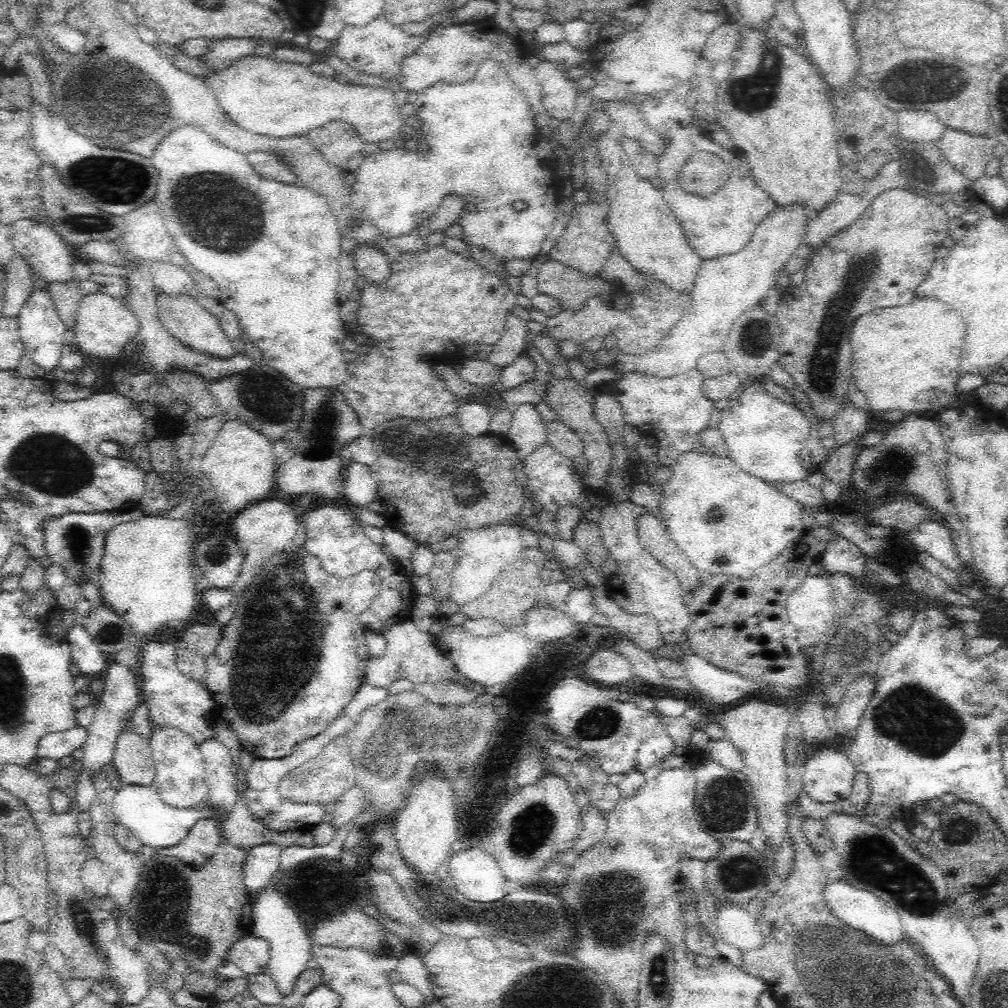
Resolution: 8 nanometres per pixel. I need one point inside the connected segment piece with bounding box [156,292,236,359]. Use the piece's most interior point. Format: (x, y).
(195, 327)

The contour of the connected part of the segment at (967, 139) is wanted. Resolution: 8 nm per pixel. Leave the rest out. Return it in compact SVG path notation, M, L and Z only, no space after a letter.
M946 128L944 136L936 143L944 158L968 180L986 176L986 164L994 158L998 144L996 137L973 136L956 129Z

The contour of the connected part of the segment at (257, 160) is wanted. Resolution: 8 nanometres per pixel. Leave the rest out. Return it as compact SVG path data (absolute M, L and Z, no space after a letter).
M252 152L245 156L248 164L266 179L274 179L286 184L298 184L290 165L272 152Z

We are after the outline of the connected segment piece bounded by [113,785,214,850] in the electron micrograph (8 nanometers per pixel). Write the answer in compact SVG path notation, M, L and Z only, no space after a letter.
M123 785L113 800L113 811L118 823L132 831L142 845L157 850L176 846L189 834L191 826L201 818L214 818L214 809L174 808L161 801L153 785Z

